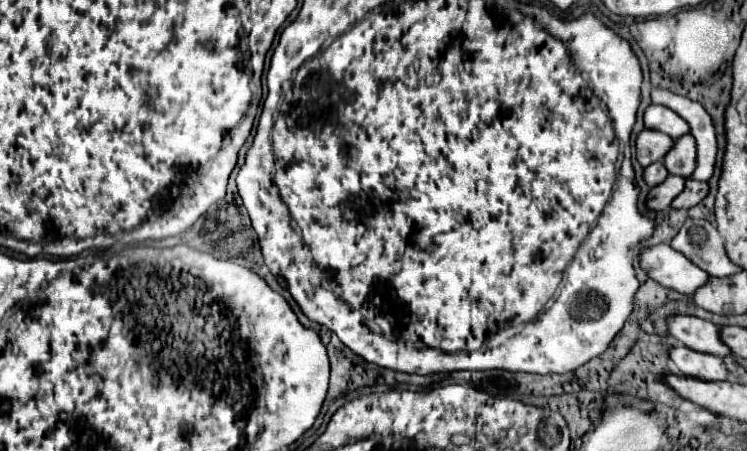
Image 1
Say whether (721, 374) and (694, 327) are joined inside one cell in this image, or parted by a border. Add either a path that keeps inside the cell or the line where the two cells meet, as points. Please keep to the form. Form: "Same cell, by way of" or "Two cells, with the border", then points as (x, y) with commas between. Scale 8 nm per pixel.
Two cells, with the border (680, 345), (685, 345), (686, 347), (693, 349), (694, 351), (701, 351), (702, 353), (717, 355), (722, 358)

